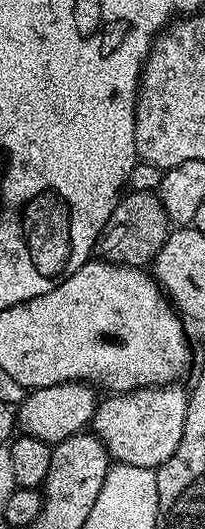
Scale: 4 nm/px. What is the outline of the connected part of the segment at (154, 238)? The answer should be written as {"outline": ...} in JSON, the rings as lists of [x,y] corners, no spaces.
{"outline":[[[139,190],[123,193],[118,199],[108,224],[102,230],[101,257],[107,262],[116,262],[120,266],[149,267],[154,257],[160,252],[171,229],[172,223],[164,212],[164,204],[160,204],[157,193]]]}

